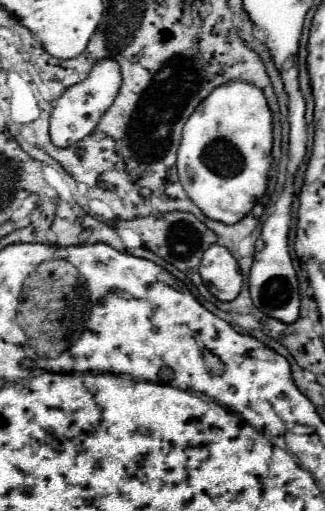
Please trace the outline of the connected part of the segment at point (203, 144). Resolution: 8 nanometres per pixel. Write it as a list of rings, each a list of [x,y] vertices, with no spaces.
[[[231,81],[213,89],[213,93],[201,101],[195,113],[189,117],[183,129],[183,141],[177,153],[177,173],[185,193],[195,201],[195,205],[215,221],[225,225],[239,223],[253,205],[263,197],[267,189],[267,173],[271,167],[271,145],[273,145],[273,127],[271,111],[263,93],[243,81]]]

